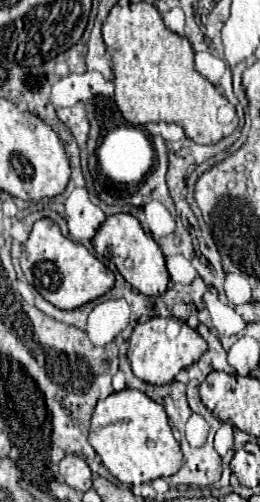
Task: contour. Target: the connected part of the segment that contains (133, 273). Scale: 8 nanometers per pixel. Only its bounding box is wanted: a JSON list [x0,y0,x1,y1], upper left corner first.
[92,213,168,297]

